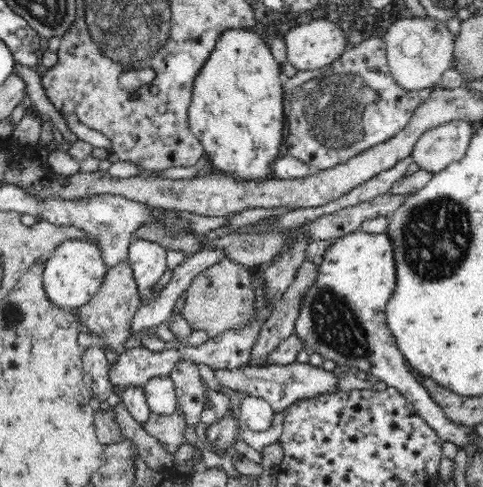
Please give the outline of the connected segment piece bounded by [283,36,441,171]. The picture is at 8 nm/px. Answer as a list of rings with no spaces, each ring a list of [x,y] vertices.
[[[370,36],[346,49],[330,70],[293,90],[290,115],[287,116],[288,134],[283,138],[287,154],[316,171],[344,164],[349,158],[392,138],[407,125],[413,112],[428,101],[432,92],[440,89],[440,86],[418,91],[402,89],[391,73],[385,41],[380,37]]]

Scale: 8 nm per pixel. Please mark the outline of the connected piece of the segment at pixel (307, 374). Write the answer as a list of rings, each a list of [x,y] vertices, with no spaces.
[[[297,361],[290,362],[290,364],[270,364],[256,368],[242,367],[229,371],[215,370],[214,374],[222,386],[246,392],[247,396],[262,398],[270,404],[274,412],[284,411],[292,402],[296,402],[300,398],[315,398],[318,394],[334,393],[334,388],[338,384],[332,371]]]

